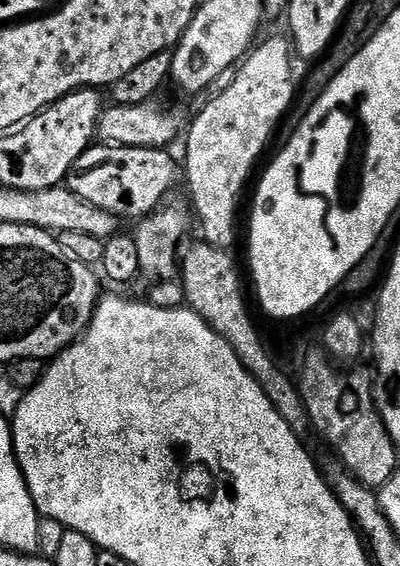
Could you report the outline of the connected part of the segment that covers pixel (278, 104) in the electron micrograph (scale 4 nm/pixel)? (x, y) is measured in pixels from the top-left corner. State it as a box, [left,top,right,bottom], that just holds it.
[182,38,294,250]

